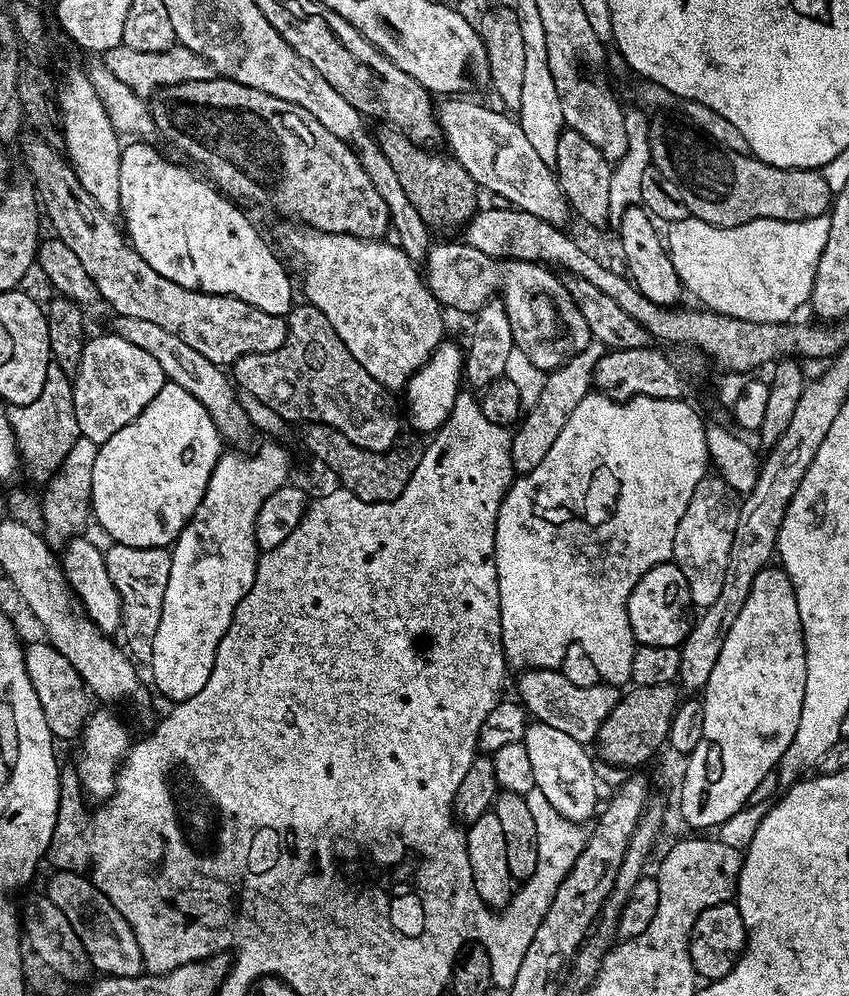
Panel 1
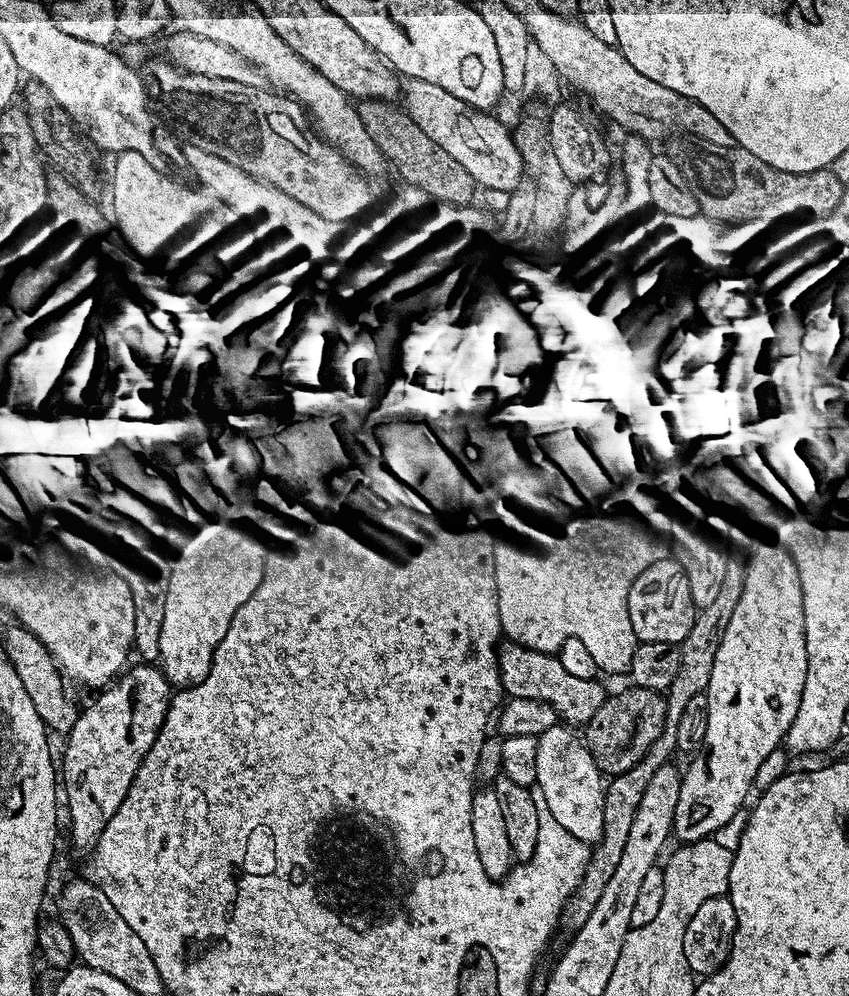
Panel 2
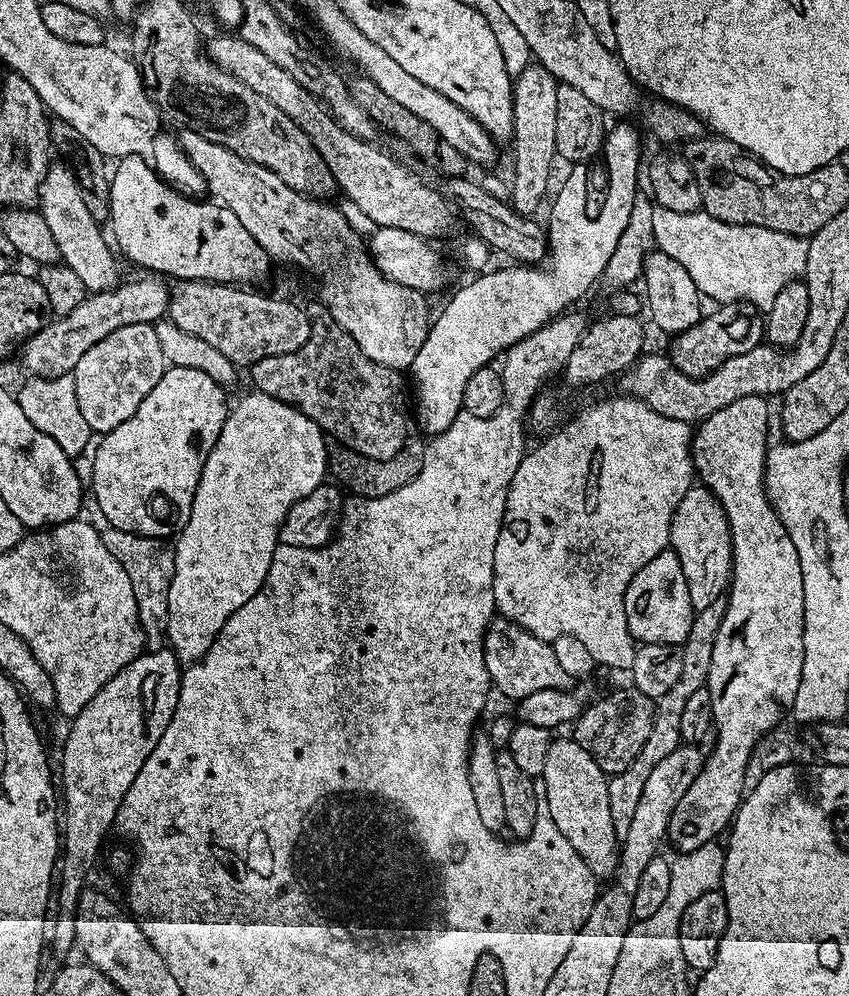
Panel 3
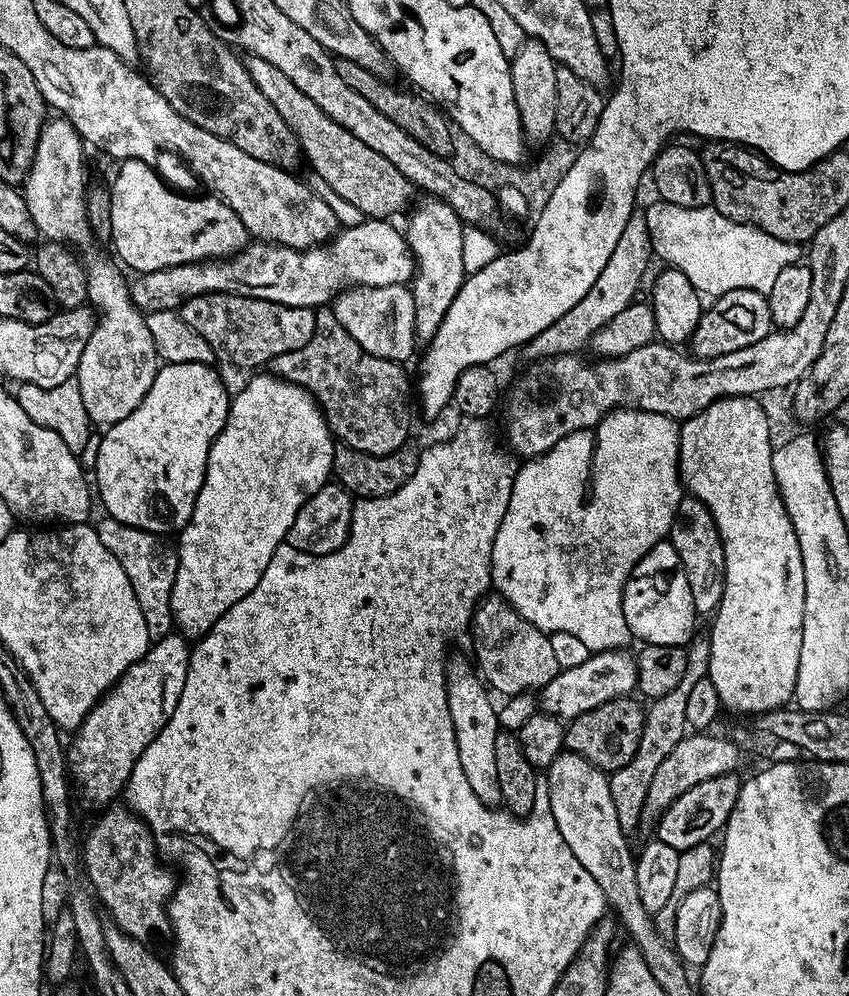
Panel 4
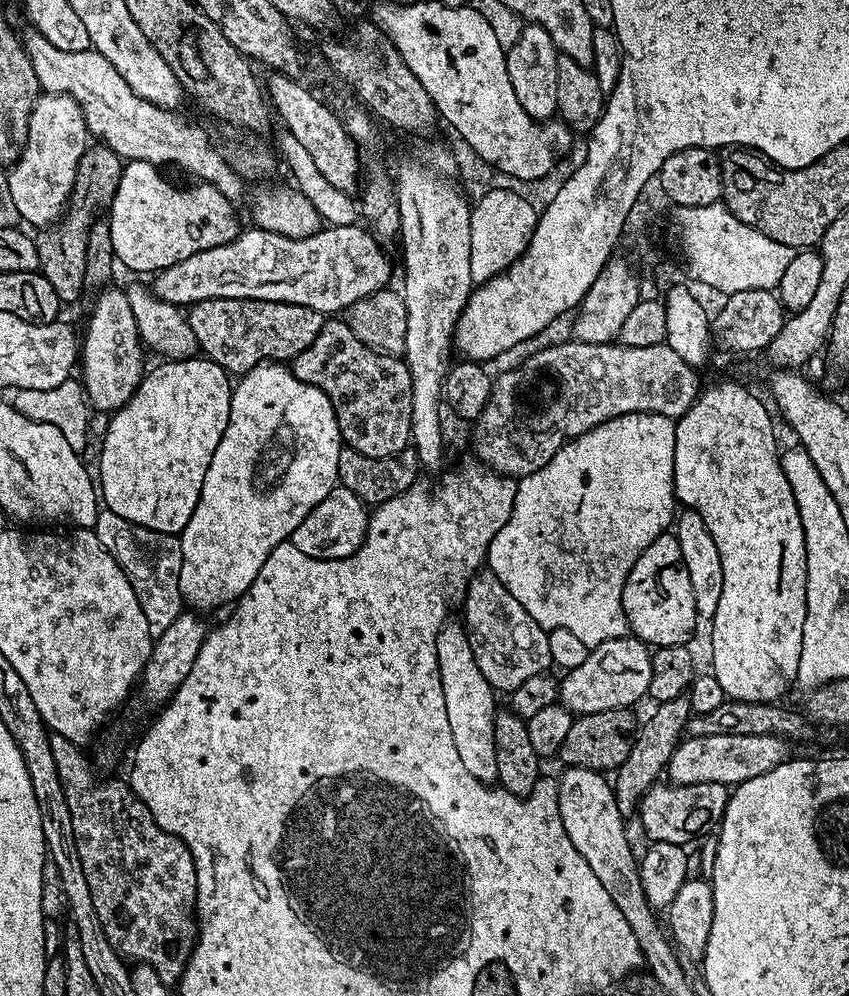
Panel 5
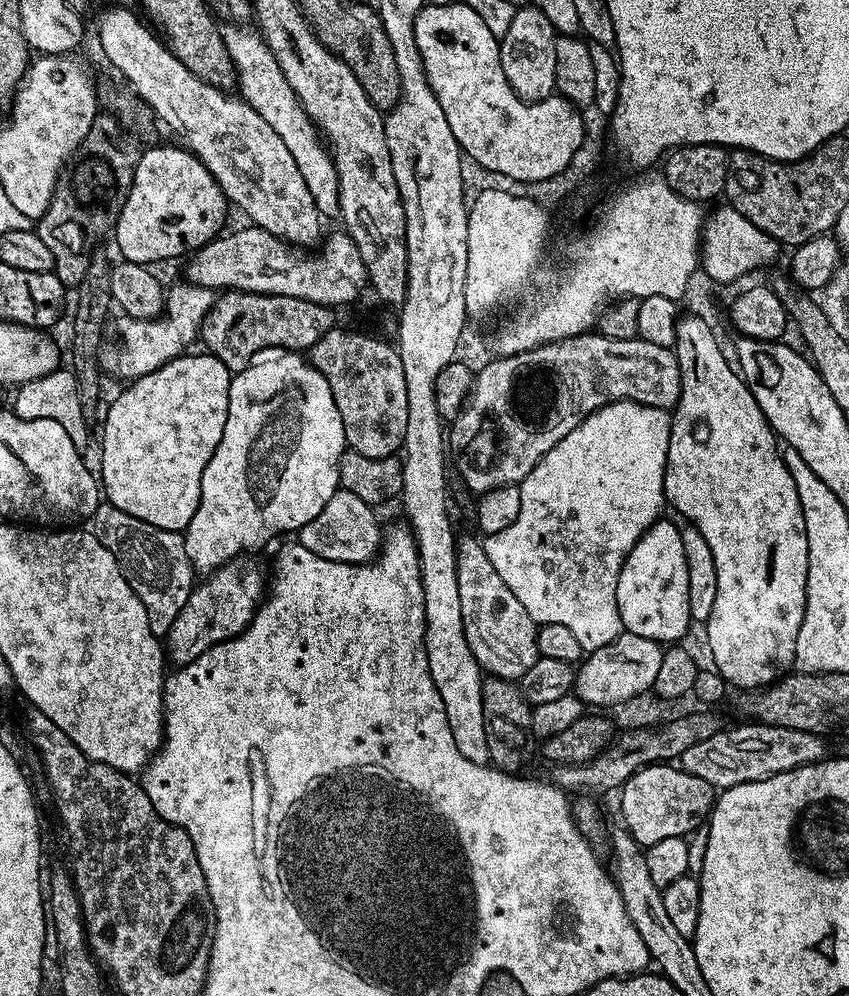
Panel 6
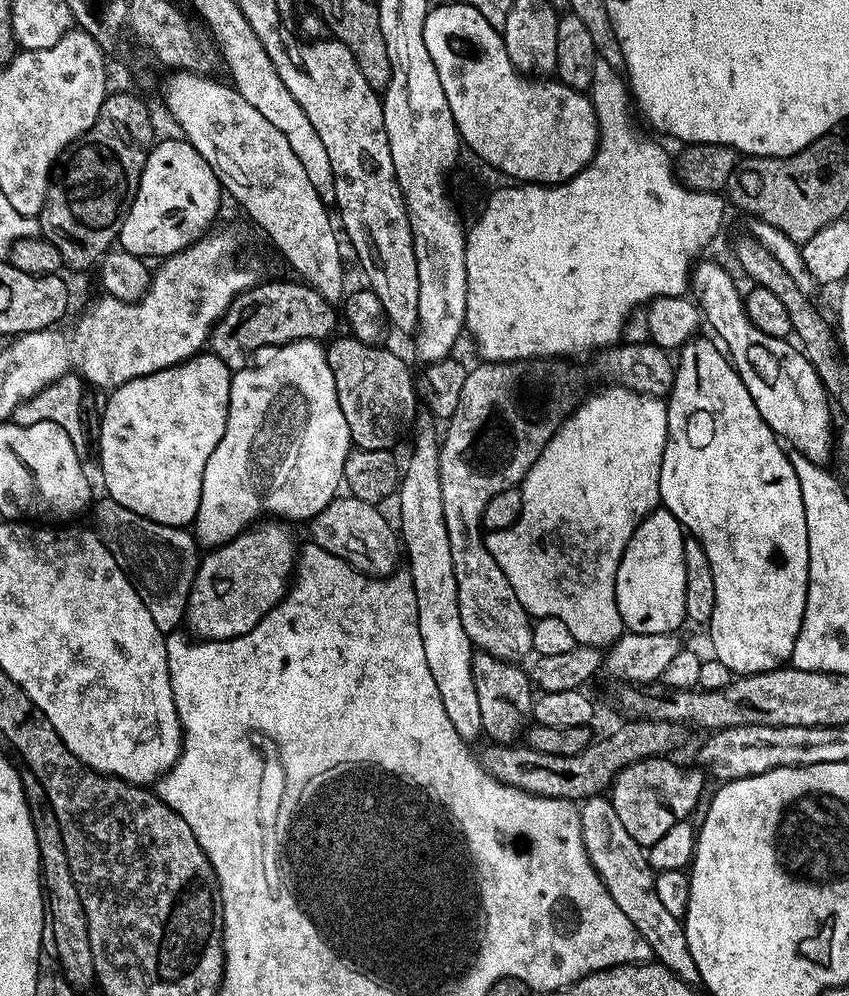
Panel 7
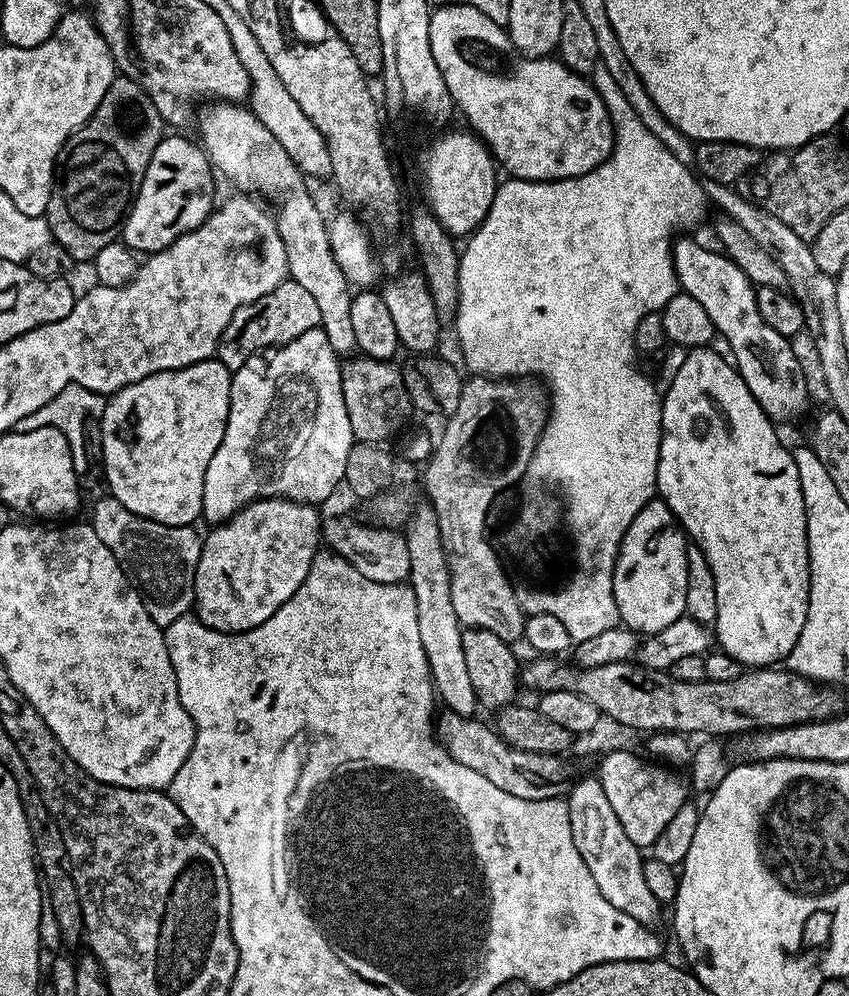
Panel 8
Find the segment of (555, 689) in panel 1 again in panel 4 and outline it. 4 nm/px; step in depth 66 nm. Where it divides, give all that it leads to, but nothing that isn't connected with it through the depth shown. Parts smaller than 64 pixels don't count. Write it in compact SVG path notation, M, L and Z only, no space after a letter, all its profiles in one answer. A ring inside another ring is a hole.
M499 594L485 595L477 603L476 611L472 613L471 636L472 648L476 651L475 667L487 687L493 693L501 692L501 697L512 697L520 692L535 693L560 673L554 649L550 647L549 633L526 622L526 618L515 612Z

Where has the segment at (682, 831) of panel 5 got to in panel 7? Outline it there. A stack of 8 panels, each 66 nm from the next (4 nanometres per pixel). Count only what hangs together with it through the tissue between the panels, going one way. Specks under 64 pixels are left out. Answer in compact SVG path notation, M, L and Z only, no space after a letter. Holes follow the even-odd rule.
M663 756L647 757L642 761L627 764L612 781L610 787L610 799L614 806L614 811L618 813L618 819L622 821L622 826L626 826L626 831L634 842L638 842L643 849L649 848L670 826L674 826L680 820L688 820L691 812L700 804L700 795L704 792L704 780L706 776L699 767L683 768L680 764L675 764L674 759Z

